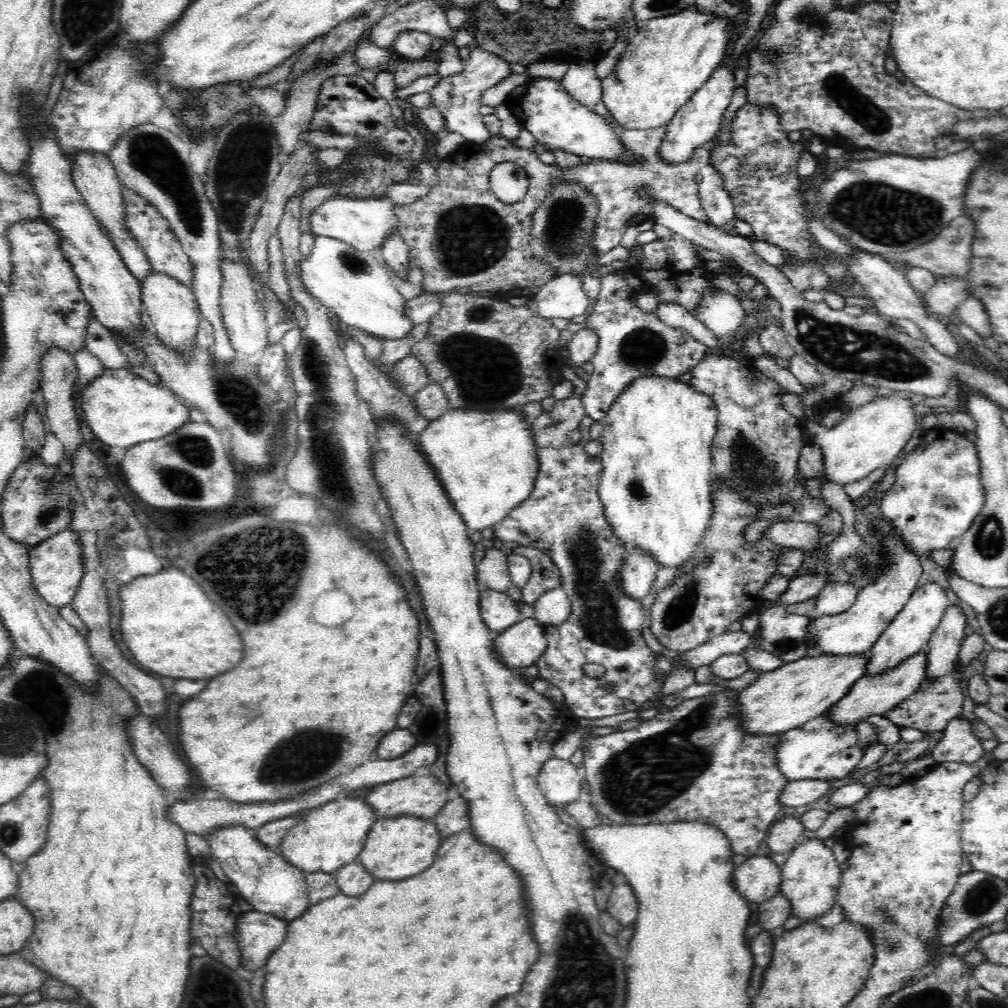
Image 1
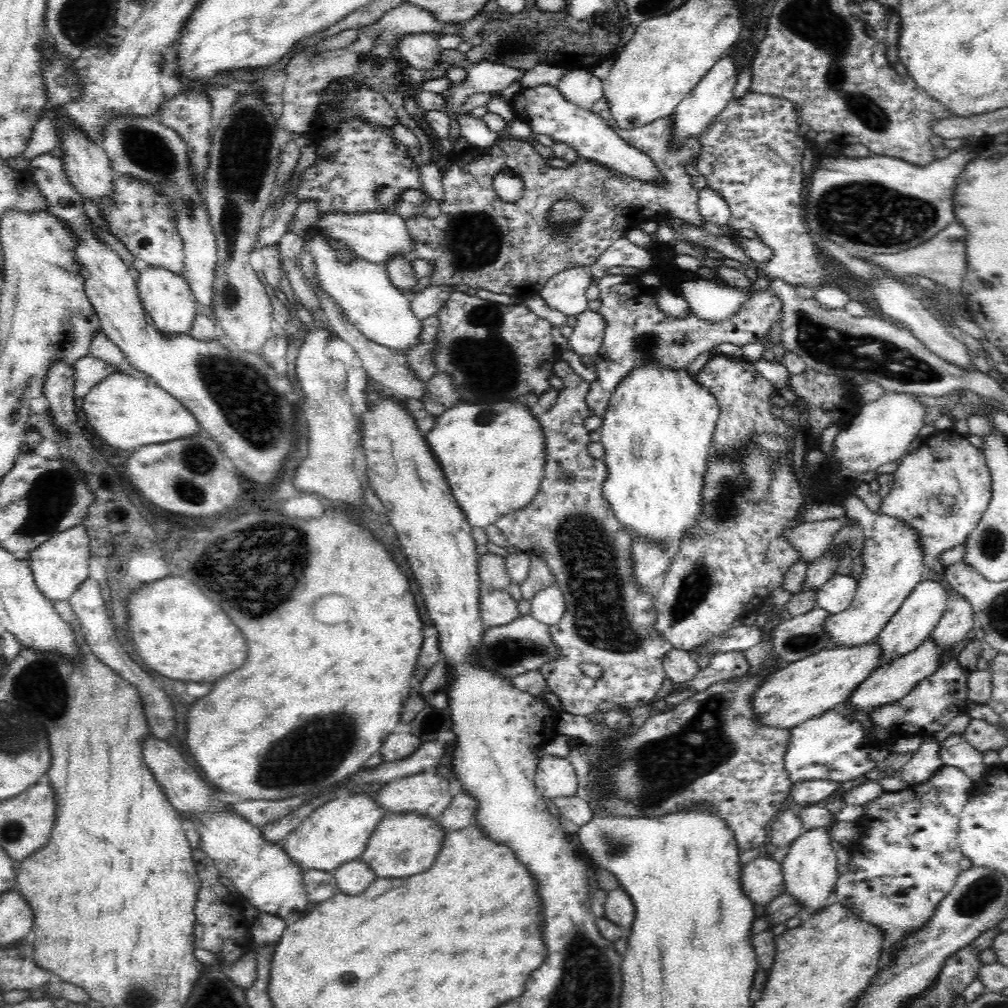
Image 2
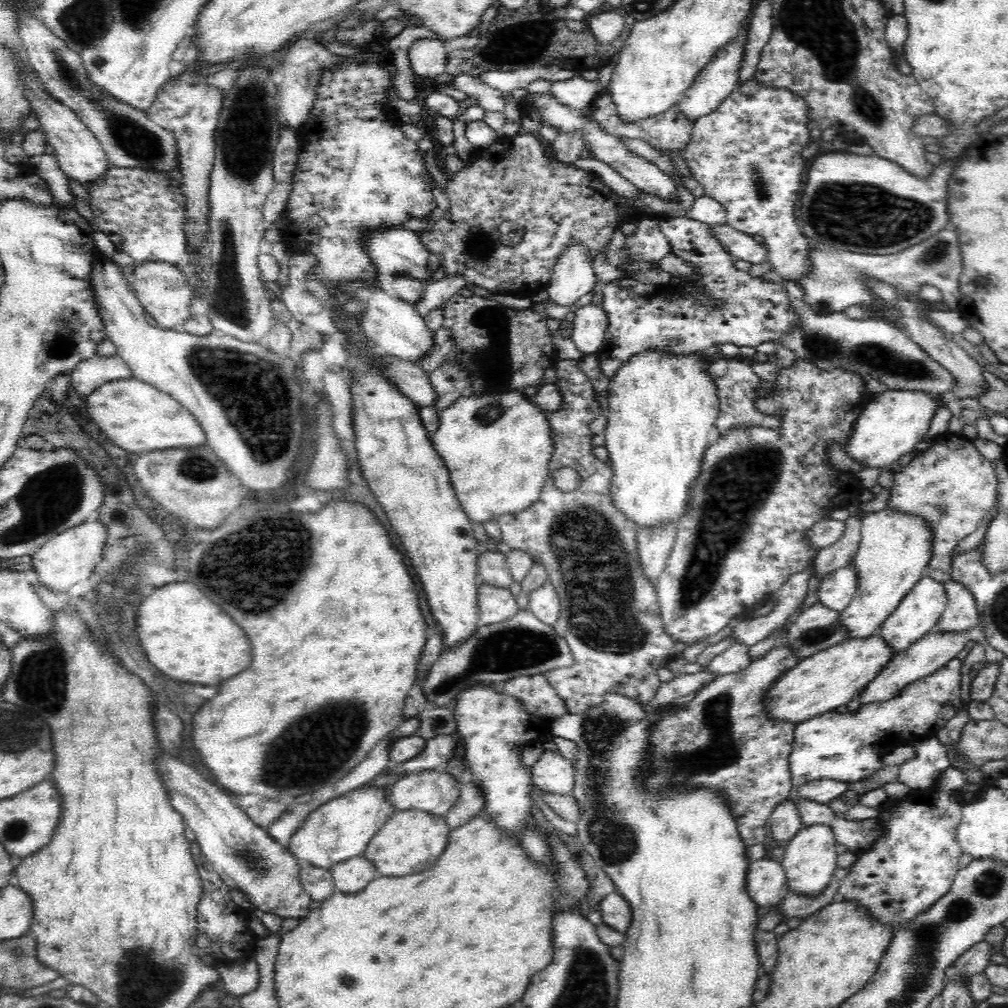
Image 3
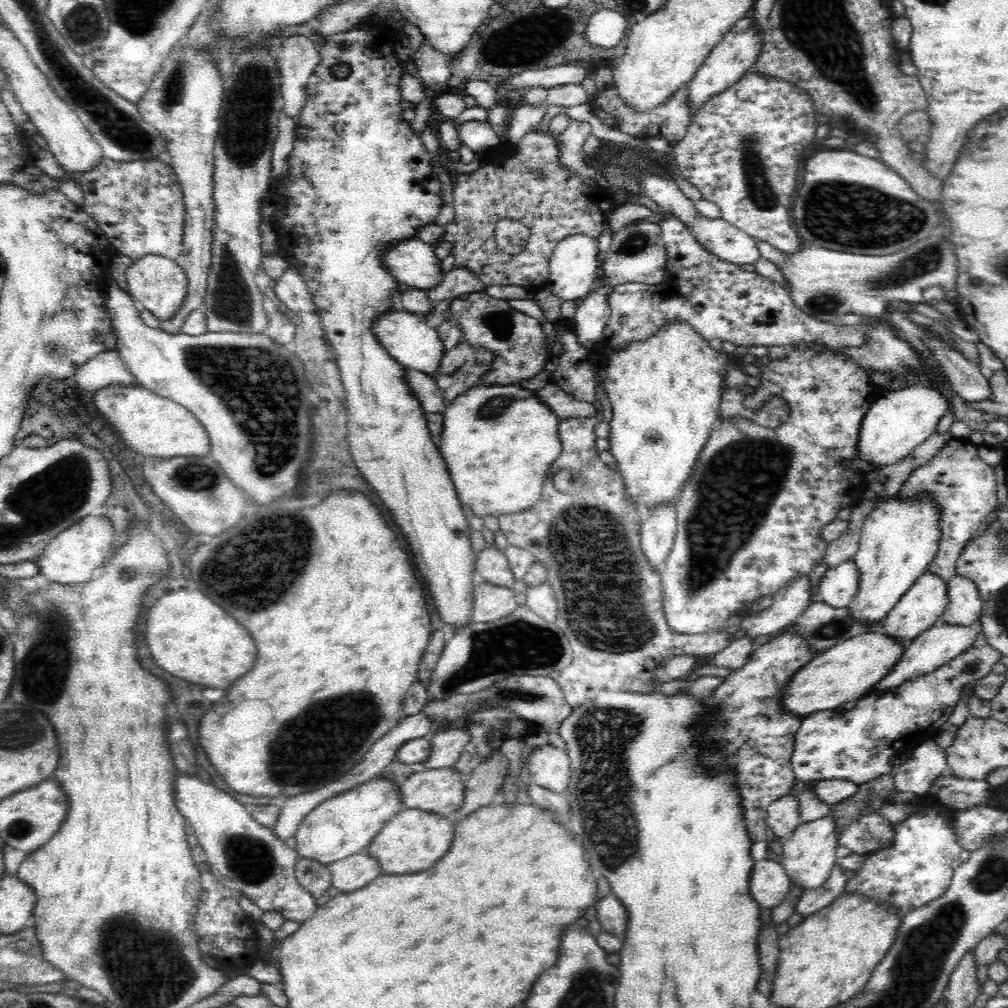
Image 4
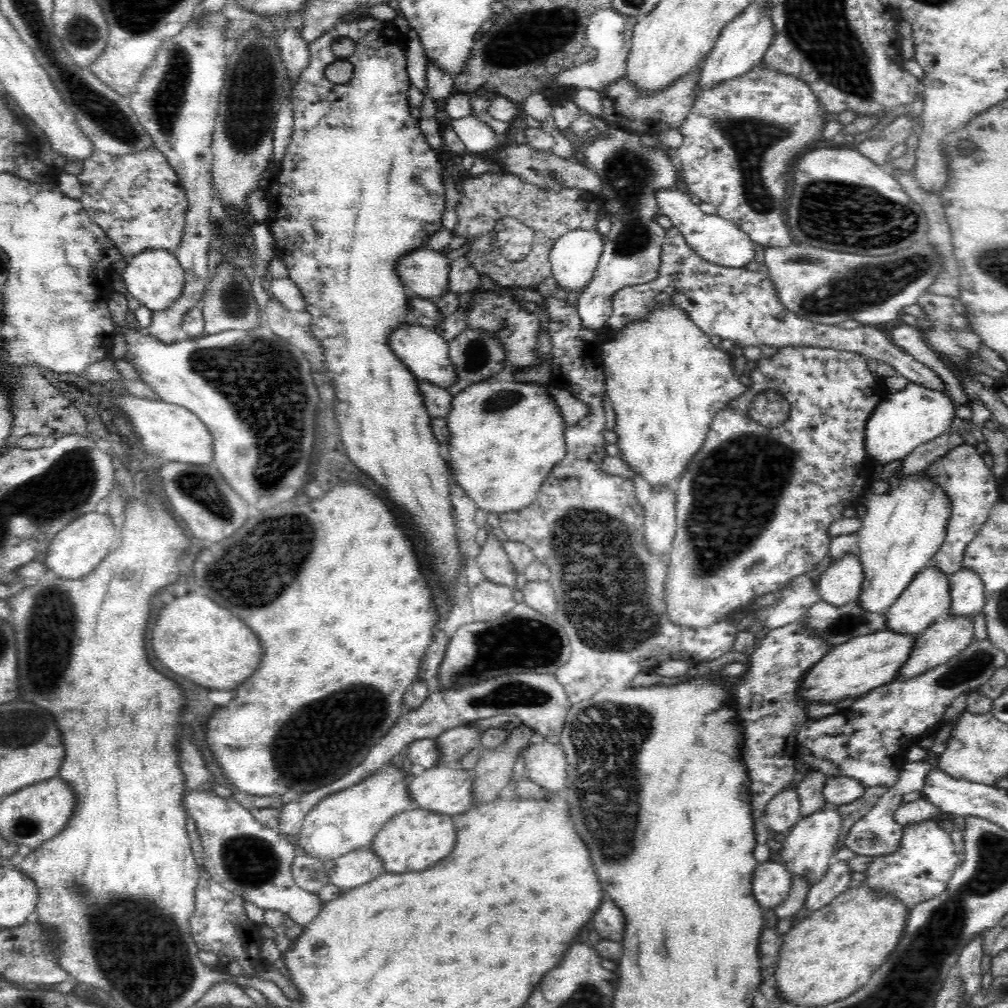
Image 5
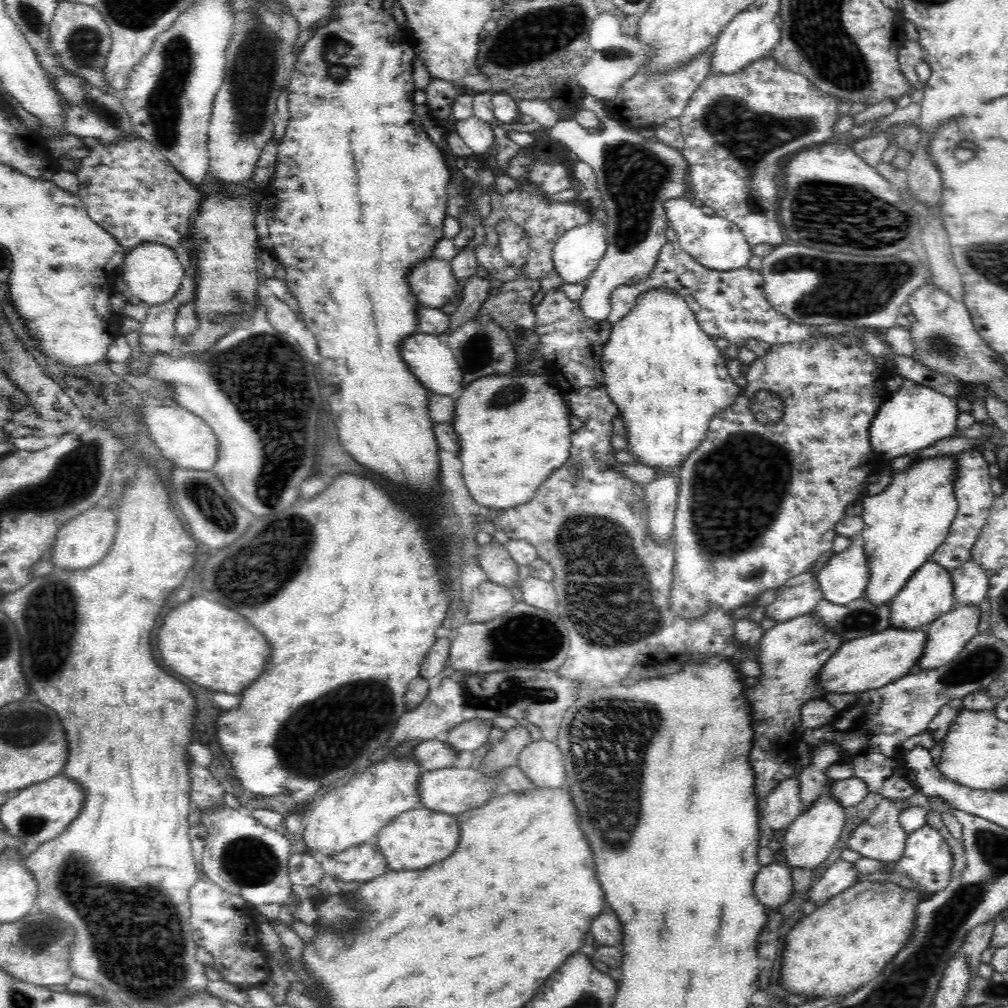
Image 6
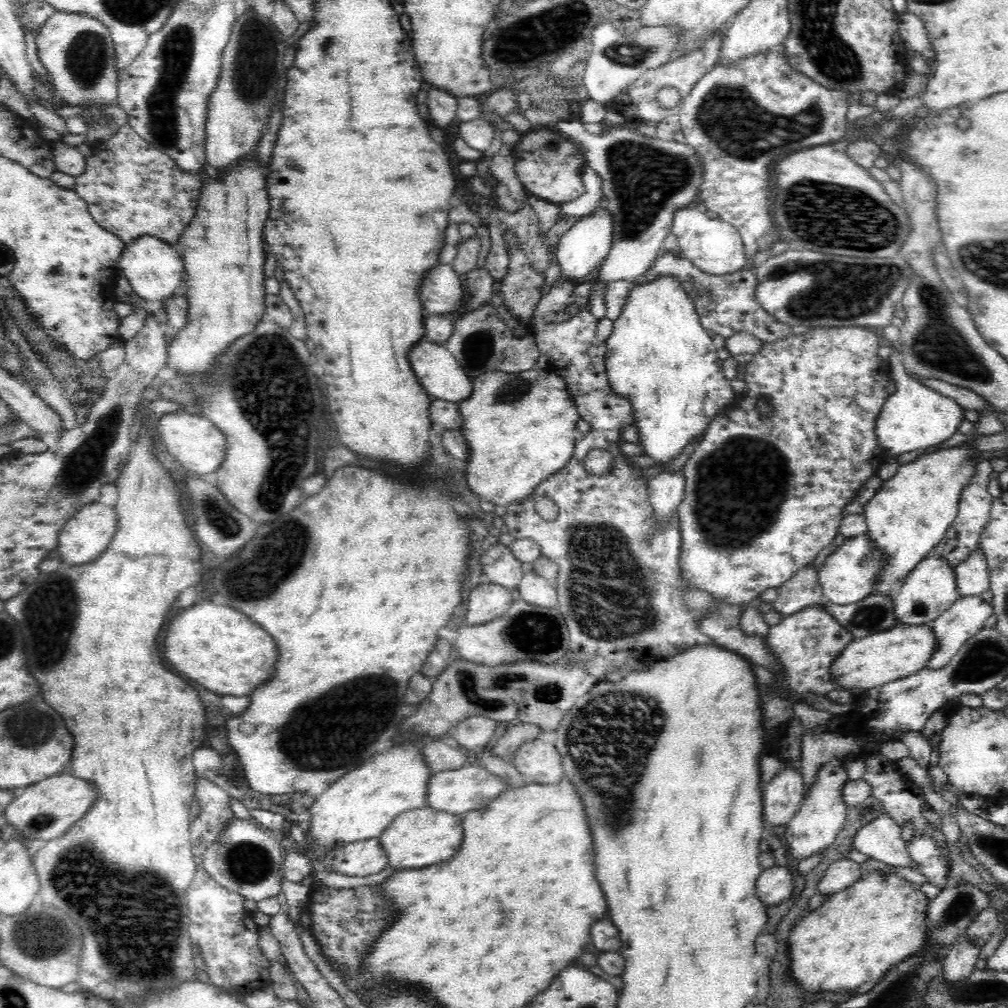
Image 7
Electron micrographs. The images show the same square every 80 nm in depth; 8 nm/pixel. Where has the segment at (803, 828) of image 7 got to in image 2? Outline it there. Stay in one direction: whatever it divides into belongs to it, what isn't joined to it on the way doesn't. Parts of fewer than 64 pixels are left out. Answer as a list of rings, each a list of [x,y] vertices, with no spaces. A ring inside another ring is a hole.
[[[828,827],[812,828],[798,836],[789,845],[789,851],[781,864],[783,870],[785,892],[796,899],[802,905],[803,914],[811,915],[828,904],[826,900],[833,894],[839,877],[836,866],[836,851],[833,851],[830,843],[832,841]]]

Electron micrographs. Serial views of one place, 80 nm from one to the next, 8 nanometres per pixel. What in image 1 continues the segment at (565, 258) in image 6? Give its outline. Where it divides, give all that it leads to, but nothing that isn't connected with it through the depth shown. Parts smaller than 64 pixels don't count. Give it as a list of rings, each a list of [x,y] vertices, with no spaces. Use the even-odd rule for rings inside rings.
[[[564,274],[553,277],[533,296],[531,308],[540,318],[571,319],[588,310],[590,299],[582,289],[583,278]]]

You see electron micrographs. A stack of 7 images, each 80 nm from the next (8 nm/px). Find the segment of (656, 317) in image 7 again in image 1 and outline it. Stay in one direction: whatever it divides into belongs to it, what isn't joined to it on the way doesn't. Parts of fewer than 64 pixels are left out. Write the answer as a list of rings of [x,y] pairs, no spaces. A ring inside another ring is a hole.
[[[642,376],[614,400],[606,418],[599,421],[603,433],[598,440],[603,449],[598,459],[603,467],[597,493],[605,519],[626,548],[640,548],[651,554],[659,562],[659,568],[676,568],[690,562],[710,528],[714,512],[711,448],[718,426],[717,416],[712,397],[696,392],[689,383],[678,381],[678,377]]]

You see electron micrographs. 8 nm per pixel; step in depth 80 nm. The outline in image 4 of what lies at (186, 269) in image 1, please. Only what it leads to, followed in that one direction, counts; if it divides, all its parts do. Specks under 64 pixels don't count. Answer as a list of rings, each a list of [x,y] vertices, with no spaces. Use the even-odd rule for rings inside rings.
[[[102,156],[100,164],[94,170],[82,173],[78,183],[84,194],[83,210],[90,216],[91,221],[100,227],[119,254],[129,256],[134,261],[148,254],[157,254],[176,261],[182,254],[186,215],[184,194],[175,170],[164,158],[118,162]]]

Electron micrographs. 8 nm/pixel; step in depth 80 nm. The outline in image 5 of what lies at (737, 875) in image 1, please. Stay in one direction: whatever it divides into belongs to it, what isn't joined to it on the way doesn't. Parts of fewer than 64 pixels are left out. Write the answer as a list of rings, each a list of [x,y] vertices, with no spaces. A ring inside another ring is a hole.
[[[765,861],[755,868],[752,884],[753,895],[761,907],[776,907],[788,898],[792,888],[792,875],[779,863]]]

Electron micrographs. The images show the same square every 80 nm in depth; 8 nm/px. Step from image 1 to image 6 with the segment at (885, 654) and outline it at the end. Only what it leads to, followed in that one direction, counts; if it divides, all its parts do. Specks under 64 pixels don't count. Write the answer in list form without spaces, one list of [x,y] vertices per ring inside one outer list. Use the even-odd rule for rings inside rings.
[[[934,561],[924,562],[906,582],[906,586],[891,600],[890,620],[894,628],[916,630],[925,628],[940,616],[950,612],[955,606],[953,600],[953,580],[949,570]]]

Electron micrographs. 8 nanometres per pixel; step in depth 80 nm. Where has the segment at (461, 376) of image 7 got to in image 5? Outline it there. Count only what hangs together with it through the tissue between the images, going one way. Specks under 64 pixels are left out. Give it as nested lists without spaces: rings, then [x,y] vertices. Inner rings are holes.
[[[404,323],[390,334],[389,347],[413,373],[423,382],[430,382],[448,390],[455,381],[456,371],[449,359],[449,344],[439,336],[432,327],[424,327],[418,323]]]

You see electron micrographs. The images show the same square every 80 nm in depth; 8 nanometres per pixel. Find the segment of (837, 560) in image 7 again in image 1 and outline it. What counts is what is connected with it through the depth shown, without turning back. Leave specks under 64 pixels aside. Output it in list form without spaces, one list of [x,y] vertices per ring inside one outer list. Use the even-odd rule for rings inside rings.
[[[830,582],[816,596],[816,616],[830,616],[846,612],[855,603],[858,592],[859,589],[851,583]]]

